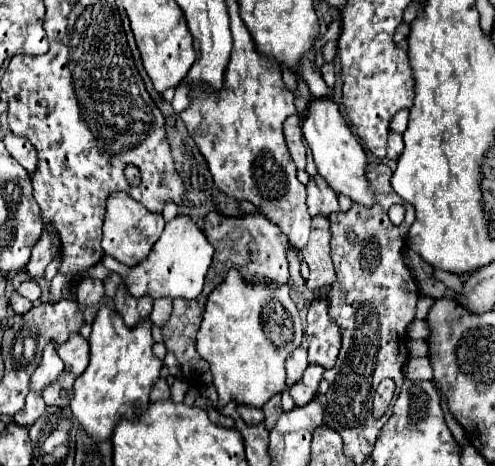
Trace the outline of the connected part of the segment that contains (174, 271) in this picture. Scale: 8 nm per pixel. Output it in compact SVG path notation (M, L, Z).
M177 216L173 222L165 224L165 230L159 242L153 246L149 258L143 260L141 264L127 268L115 262L111 256L105 256L101 264L121 274L123 282L127 284L127 292L131 292L131 296L153 296L155 300L157 298L187 298L189 300L201 294L211 258L213 258L213 246L207 242L207 238L197 228L197 224L189 216Z

